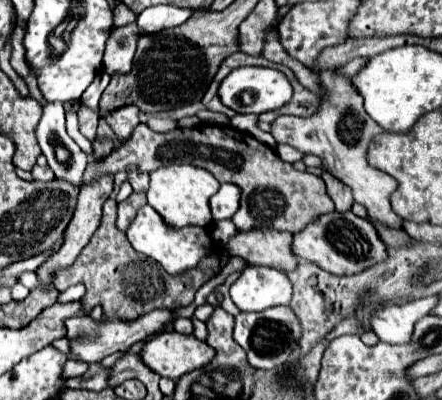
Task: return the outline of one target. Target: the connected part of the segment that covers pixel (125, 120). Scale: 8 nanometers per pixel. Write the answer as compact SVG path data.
M135 105L113 109L111 113L105 115L105 121L111 125L111 129L117 133L119 139L127 141L129 133L139 125L139 109Z

